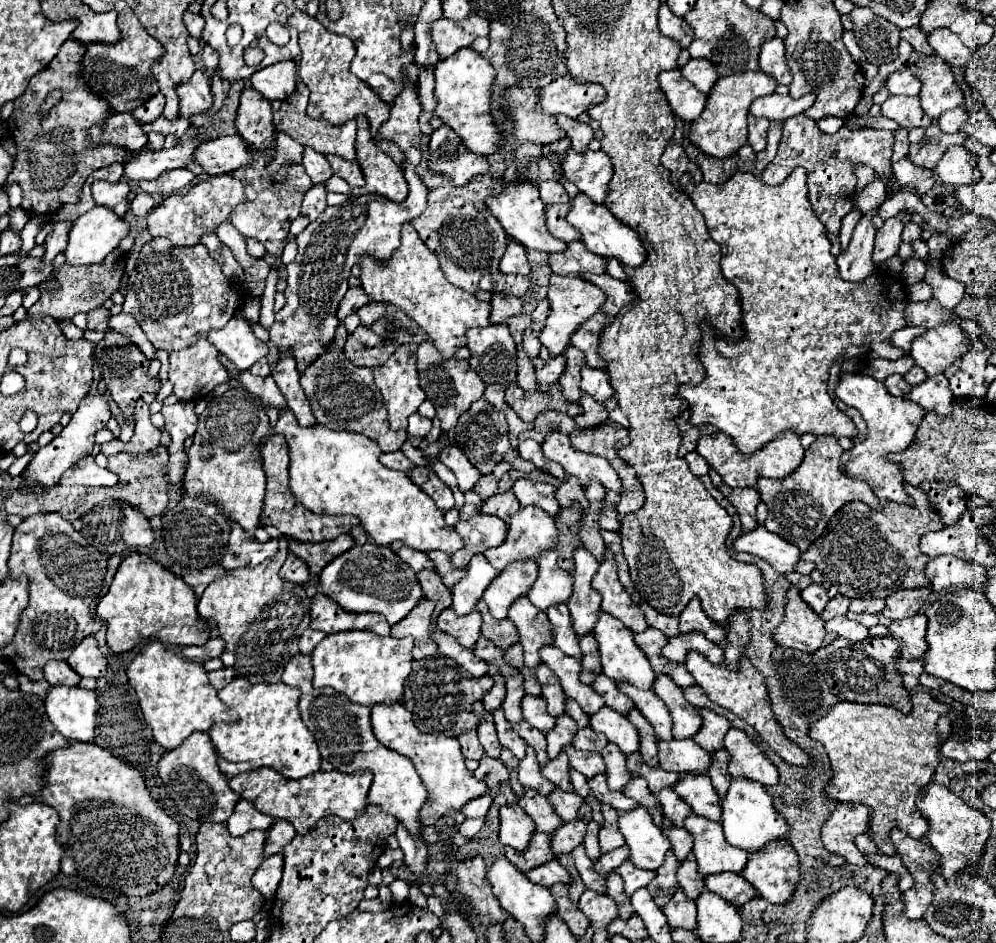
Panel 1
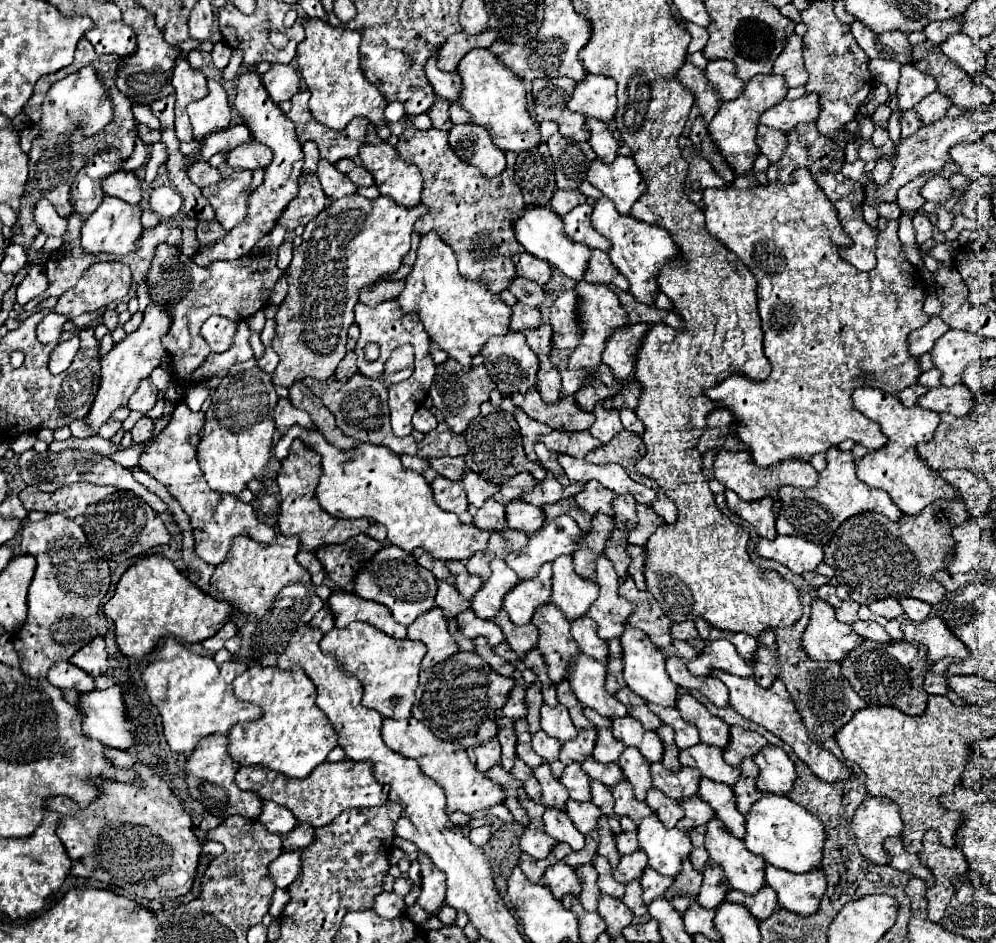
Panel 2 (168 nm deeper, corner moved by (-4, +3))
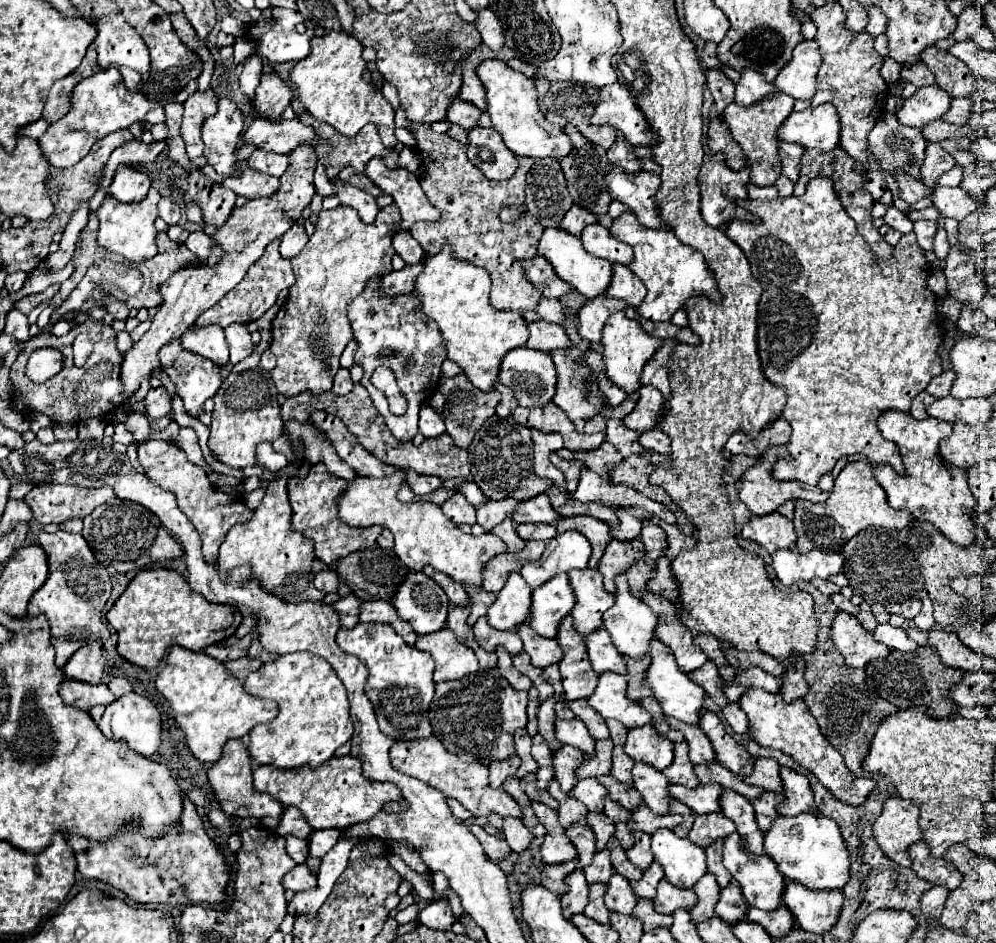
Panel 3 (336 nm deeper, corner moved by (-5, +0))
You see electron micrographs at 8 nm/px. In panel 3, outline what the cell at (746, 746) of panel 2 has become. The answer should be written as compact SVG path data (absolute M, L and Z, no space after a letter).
M755 759L755 769L749 777L745 777L747 783L757 785L761 789L773 791L773 793L783 793L783 783L779 777L779 765L775 759Z

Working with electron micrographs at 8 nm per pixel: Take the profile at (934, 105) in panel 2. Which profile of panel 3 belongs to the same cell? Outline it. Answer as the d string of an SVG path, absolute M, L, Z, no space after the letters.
M953 99L951 109L945 115L945 121L955 123L955 125L965 125L965 123L969 123L973 111L975 111L973 99Z

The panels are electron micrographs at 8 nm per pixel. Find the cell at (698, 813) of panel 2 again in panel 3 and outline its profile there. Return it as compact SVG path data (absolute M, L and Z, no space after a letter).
M713 813L713 815L697 815L693 829L689 831L689 839L699 845L699 847L709 847L717 839L725 839L731 833L735 833L735 823L727 819L723 813Z

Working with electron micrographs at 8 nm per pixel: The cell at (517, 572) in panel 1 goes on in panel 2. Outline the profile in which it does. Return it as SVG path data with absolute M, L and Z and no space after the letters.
M546 562L540 572L530 580L520 580L510 592L504 594L502 608L514 624L528 624L536 604L550 602L552 566Z

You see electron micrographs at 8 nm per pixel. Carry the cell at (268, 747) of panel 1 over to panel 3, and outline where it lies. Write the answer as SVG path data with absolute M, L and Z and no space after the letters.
M289 653L265 663L245 679L245 689L253 697L279 703L279 715L249 733L249 751L257 765L275 765L281 769L301 765L319 767L353 735L345 687L339 683L333 667L315 653Z

